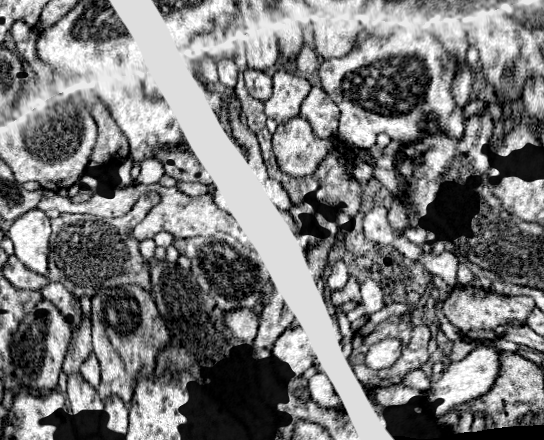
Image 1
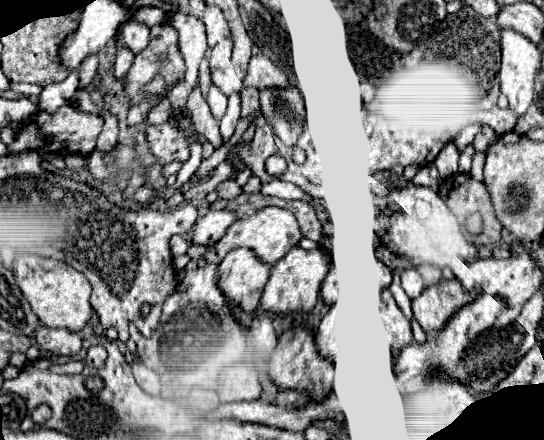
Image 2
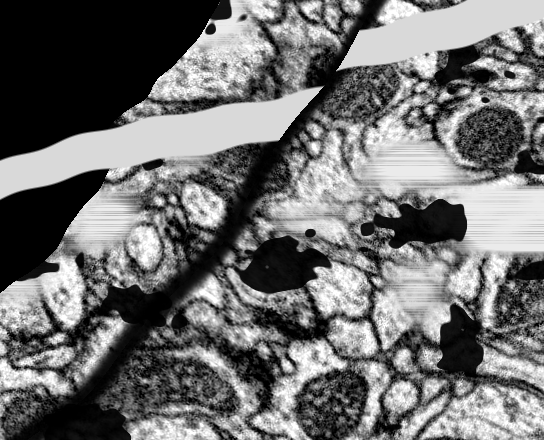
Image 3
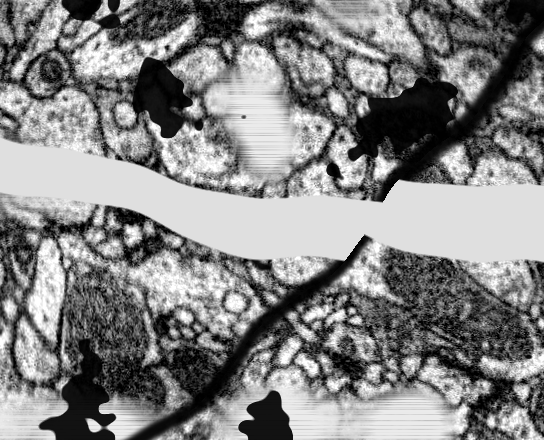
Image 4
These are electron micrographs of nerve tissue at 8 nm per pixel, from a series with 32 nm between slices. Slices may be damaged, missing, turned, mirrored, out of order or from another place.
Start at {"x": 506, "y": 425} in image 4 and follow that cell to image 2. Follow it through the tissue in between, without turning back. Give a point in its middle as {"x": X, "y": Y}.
{"x": 0, "y": 113}

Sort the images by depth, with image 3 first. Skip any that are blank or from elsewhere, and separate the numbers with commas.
3, 1, 2, 4

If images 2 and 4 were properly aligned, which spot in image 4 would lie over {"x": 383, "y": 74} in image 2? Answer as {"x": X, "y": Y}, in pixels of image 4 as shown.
{"x": 186, "y": 353}

